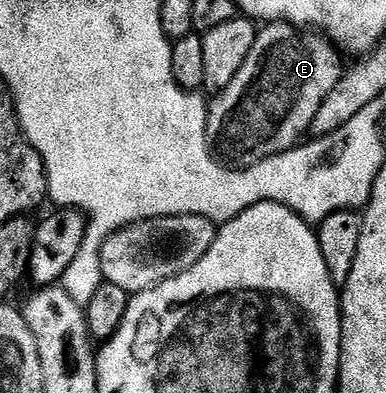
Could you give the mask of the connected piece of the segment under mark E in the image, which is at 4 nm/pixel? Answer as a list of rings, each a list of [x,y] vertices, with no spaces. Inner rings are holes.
[[[283,22],[265,23],[257,31],[254,50],[242,62],[242,70],[238,70],[234,82],[226,90],[215,93],[208,104],[208,138],[219,159],[232,166],[247,166],[297,147],[309,135],[318,106],[322,106],[326,94],[338,86],[346,71],[340,59],[336,45],[315,31]]]

